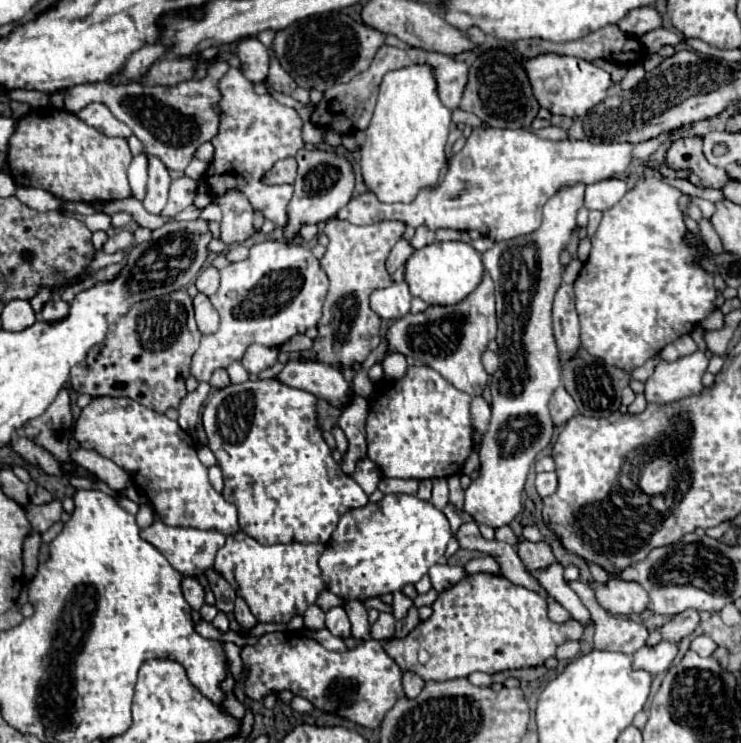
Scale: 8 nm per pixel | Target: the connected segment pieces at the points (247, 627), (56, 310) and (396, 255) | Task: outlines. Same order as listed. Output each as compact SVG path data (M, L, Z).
M241 597L235 601L235 611L233 611L233 613L235 613L235 619L237 619L237 623L241 625L243 633L249 633L249 631L257 625L257 619L251 615L247 603L245 603Z
M53 301L53 303L47 303L43 307L43 311L39 313L39 319L43 319L45 323L55 323L55 319L63 319L63 315L67 315L67 303L65 301Z
M399 239L399 241L395 243L389 259L387 259L387 271L389 271L389 273L395 273L399 267L403 267L403 265L407 263L407 259L411 257L411 253L413 253L413 247L409 245L409 241Z

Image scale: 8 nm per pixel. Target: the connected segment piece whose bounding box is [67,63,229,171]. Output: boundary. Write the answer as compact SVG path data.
M213 63L205 79L183 81L175 87L147 87L139 81L115 85L109 79L103 83L83 83L67 91L67 111L77 113L89 103L107 105L109 111L141 139L145 153L159 157L169 171L183 171L193 159L193 151L217 135L219 117L213 105L219 101L217 81L227 69L227 63Z

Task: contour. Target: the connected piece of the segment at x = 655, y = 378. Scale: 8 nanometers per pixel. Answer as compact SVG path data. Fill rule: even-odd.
M695 351L673 363L659 361L655 373L645 381L645 399L649 403L675 403L697 395L703 389L701 377L705 371L707 357L703 351Z

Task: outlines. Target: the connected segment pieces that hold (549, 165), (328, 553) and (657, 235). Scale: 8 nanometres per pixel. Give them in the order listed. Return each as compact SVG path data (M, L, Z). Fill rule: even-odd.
M479 127L467 137L465 147L451 157L451 165L443 177L443 181L433 189L423 189L415 201L409 205L403 203L381 203L371 191L351 199L347 207L339 211L339 219L347 219L355 225L371 225L379 221L397 219L405 225L425 225L433 231L437 229L461 229L461 231L479 231L493 241L505 241L519 235L527 235L541 225L541 209L547 199L565 185L575 183L597 183L609 179L615 173L623 173L631 163L631 143L603 143L603 141L547 141L533 135L527 129L493 129L493 127Z
M385 495L379 503L367 503L365 507L361 509L355 509L355 511L347 511L347 515L343 515L343 519L339 519L339 525L335 529L335 535L331 535L331 539L325 543L325 551L323 555L319 557L319 567L323 571L323 579L327 579L327 589L331 593L335 593L337 597L341 597L343 601L345 599L371 599L371 597L379 597L379 595L385 595L385 593L395 593L395 591L401 591L405 585L415 585L427 571L431 565L435 565L443 553L445 553L445 547L451 539L451 527L449 527L449 521L447 517L443 515L443 511L435 509L429 501L421 501L417 499L415 495Z
M649 177L649 179L637 181L637 185L635 185L615 207L603 211L603 219L601 219L601 223L599 223L599 227L597 227L593 239L591 239L591 255L589 255L589 261L583 265L583 269L581 269L581 273L579 273L577 281L575 281L577 313L579 313L579 319L581 319L581 345L583 345L591 355L595 355L595 357L603 359L605 363L611 363L611 365L615 365L615 367L619 367L619 369L625 369L625 371L633 371L635 367L643 365L647 359L659 355L659 351L661 351L667 343L675 341L677 337L681 337L681 335L685 335L685 333L691 333L691 331L699 325L699 321L705 319L705 317L715 309L713 301L715 301L717 291L715 291L715 287L713 287L713 277L707 275L701 267L697 267L697 265L693 263L693 261L695 261L695 249L693 249L691 245L687 245L685 239L683 239L687 227L685 227L685 223L683 223L683 215L681 215L679 205L677 205L679 197L681 197L681 191L675 189L675 187L671 187L671 185L667 185L661 177Z

